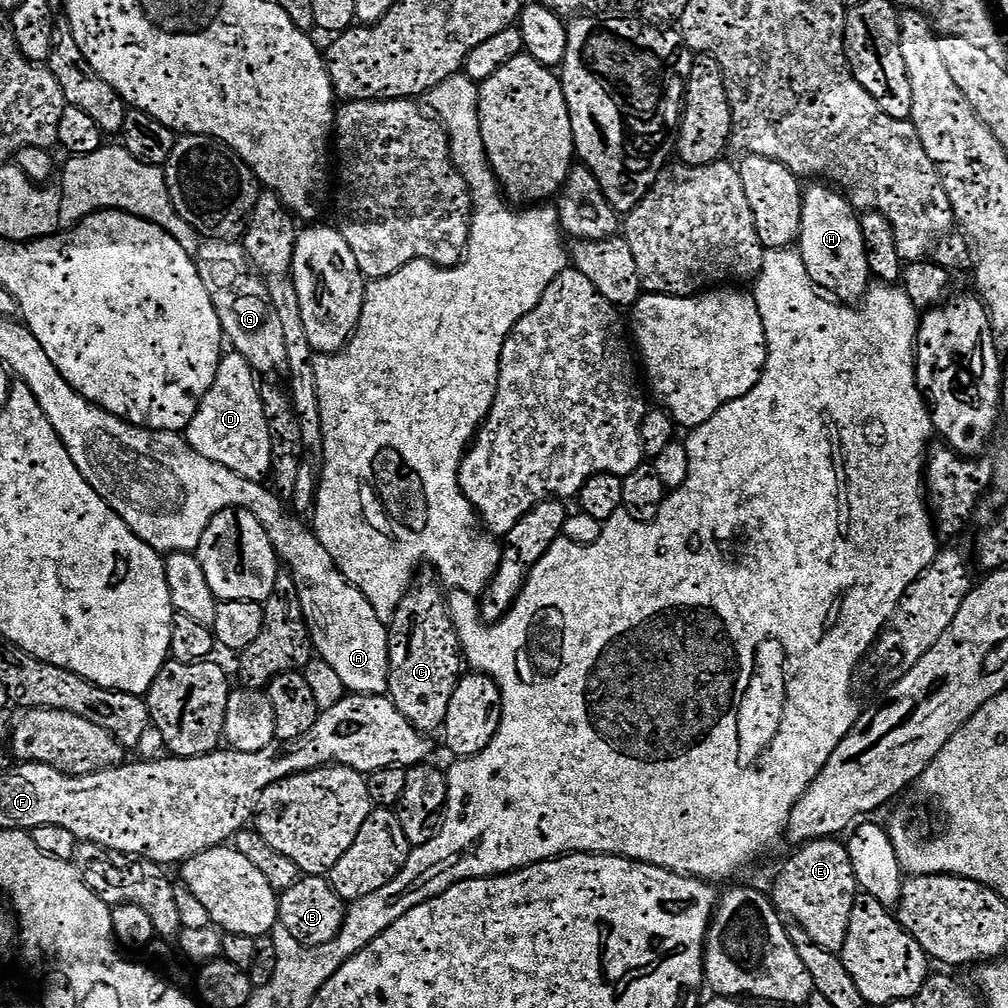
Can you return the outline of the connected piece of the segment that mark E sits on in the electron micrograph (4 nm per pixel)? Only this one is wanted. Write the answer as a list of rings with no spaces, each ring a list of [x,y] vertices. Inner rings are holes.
[[[836,838],[812,840],[806,845],[797,847],[795,851],[796,853],[781,866],[780,873],[772,884],[771,903],[781,917],[789,916],[794,922],[792,924],[803,931],[816,946],[829,950],[839,949],[844,940],[844,931],[847,929],[848,915],[854,899],[852,867],[848,862],[845,845]]]

